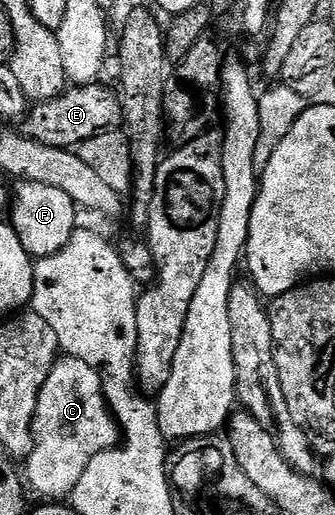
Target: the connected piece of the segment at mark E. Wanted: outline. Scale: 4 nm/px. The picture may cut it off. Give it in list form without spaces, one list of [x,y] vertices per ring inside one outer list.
[[[96,81],[71,85],[57,97],[44,103],[35,103],[21,120],[22,134],[41,145],[75,149],[80,143],[89,141],[89,137],[100,135],[108,129],[122,128],[124,120],[120,96],[115,91],[114,95],[101,84],[102,82]]]

